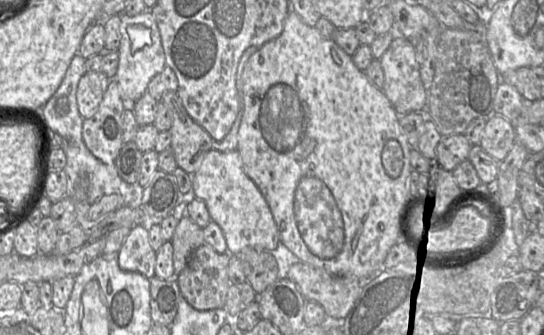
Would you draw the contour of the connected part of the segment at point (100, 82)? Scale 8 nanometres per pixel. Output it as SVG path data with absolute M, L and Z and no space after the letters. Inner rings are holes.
M86 72L79 80L76 100L83 119L90 118L98 109L110 79L102 72Z

